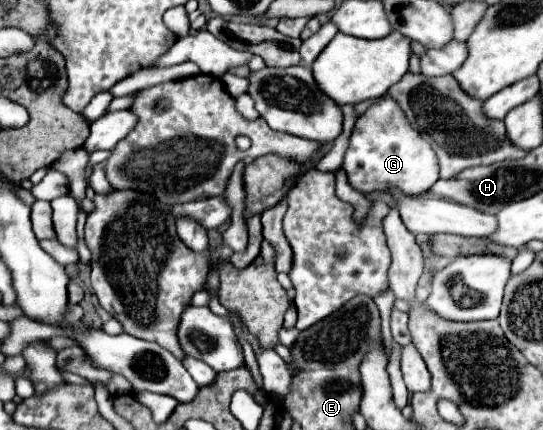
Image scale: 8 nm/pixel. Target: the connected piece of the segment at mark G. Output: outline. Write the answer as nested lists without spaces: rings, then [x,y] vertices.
[[[389,98],[371,106],[355,122],[343,170],[347,172],[349,184],[359,192],[381,192],[387,186],[395,186],[409,196],[419,196],[439,180],[439,166],[433,148],[419,136],[419,132],[415,132],[415,128],[411,128],[411,124],[407,124],[399,106]]]

